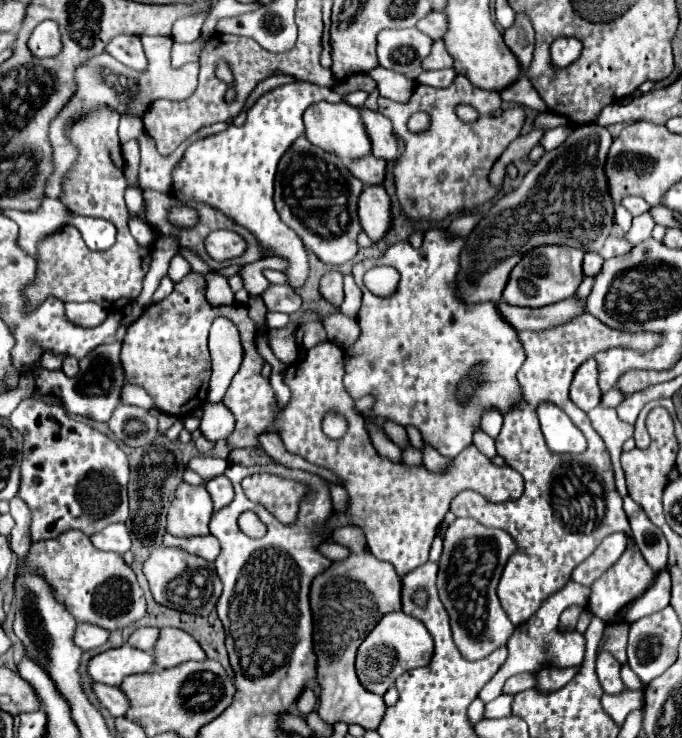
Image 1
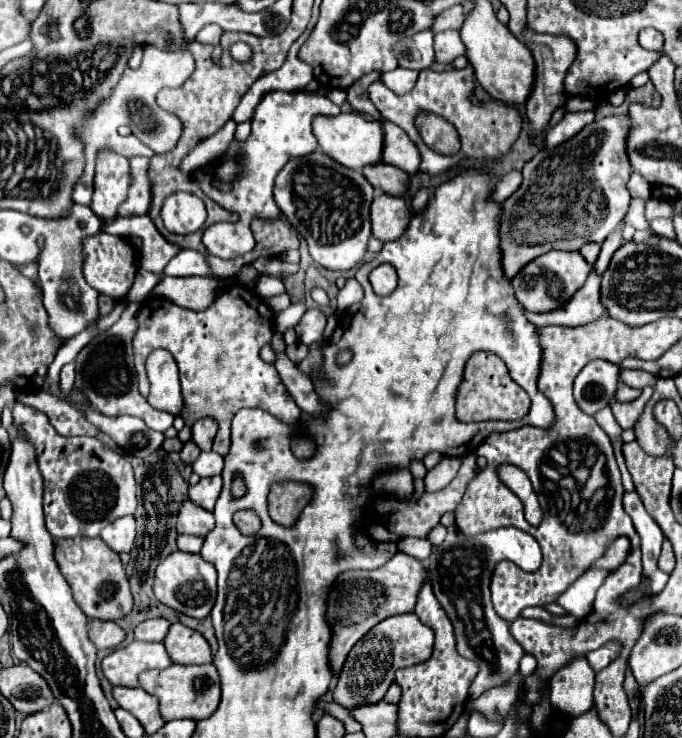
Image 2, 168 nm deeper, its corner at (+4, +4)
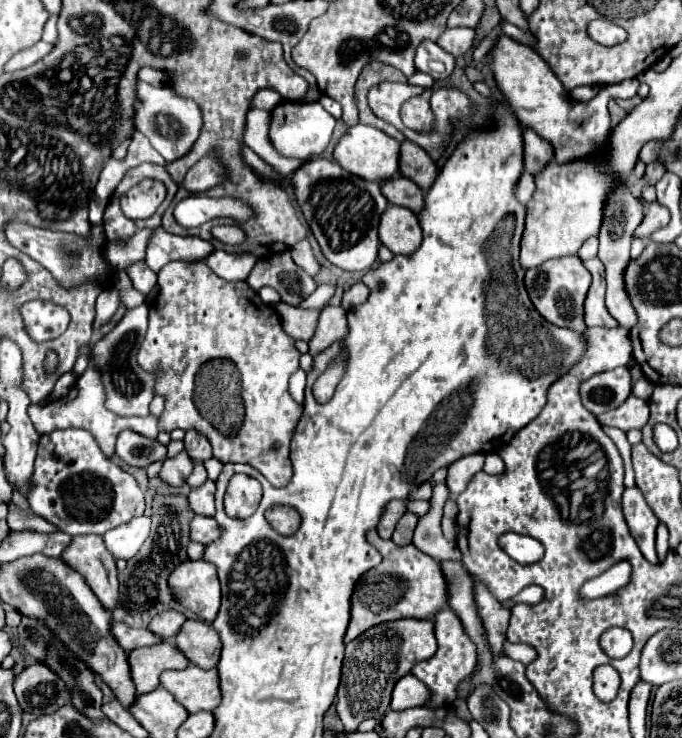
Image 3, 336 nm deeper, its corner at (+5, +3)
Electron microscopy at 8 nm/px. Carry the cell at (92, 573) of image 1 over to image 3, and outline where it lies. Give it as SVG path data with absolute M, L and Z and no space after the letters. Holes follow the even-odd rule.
M99 535L75 537L61 557L65 563L69 563L75 571L79 571L85 577L97 599L107 609L115 607L119 595L115 559L107 551Z

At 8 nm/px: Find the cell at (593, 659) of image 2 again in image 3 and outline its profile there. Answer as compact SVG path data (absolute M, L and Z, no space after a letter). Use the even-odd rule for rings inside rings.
M611 627L601 635L601 649L613 657L613 659L621 659L631 651L631 633L627 629L621 627Z

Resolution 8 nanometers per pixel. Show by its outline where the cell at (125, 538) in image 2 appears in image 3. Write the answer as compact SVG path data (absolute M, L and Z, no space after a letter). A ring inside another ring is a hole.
M141 515L131 519L125 525L119 525L103 535L103 541L115 559L129 561L147 541L147 533L151 527L151 517Z

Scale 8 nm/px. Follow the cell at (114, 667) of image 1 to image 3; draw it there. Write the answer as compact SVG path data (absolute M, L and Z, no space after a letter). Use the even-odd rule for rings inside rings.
M165 641L153 647L141 647L129 653L131 675L139 693L151 693L159 687L159 675L167 669L187 669L187 657L177 649L173 641Z

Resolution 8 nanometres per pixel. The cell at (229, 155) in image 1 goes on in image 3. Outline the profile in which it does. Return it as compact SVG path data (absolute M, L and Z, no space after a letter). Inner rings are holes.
M281 101L273 109L273 119L271 119L271 141L277 147L279 153L285 157L299 157L305 161L311 155L321 155L331 139L335 127L335 119L319 105L319 103L291 103L291 101Z

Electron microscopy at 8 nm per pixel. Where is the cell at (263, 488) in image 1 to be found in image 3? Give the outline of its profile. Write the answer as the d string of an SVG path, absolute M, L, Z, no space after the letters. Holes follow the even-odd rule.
M275 507L271 511L267 511L267 521L273 525L273 529L277 529L279 533L283 531L293 531L299 527L301 517L295 509L291 507Z

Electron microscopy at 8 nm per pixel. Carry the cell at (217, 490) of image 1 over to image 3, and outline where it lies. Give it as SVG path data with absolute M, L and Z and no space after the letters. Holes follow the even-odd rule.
M205 481L205 485L191 489L187 501L189 507L195 515L205 515L205 517L213 517L215 515L215 503L213 503L213 495L215 495L215 483L213 481Z

